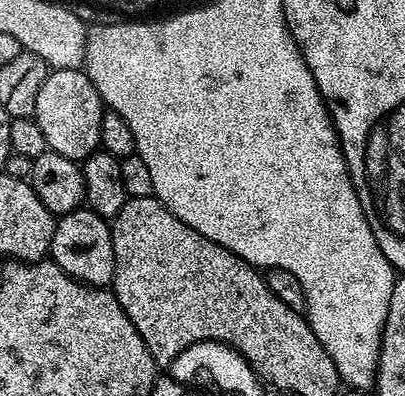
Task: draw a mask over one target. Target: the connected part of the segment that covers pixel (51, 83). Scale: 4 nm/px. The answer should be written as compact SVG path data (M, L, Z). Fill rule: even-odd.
M55 69L48 74L45 82L38 84L33 119L44 133L45 141L50 150L55 151L61 157L82 161L88 155L94 155L100 146L99 138L101 137L101 121L104 110L105 104L86 73L79 69Z

